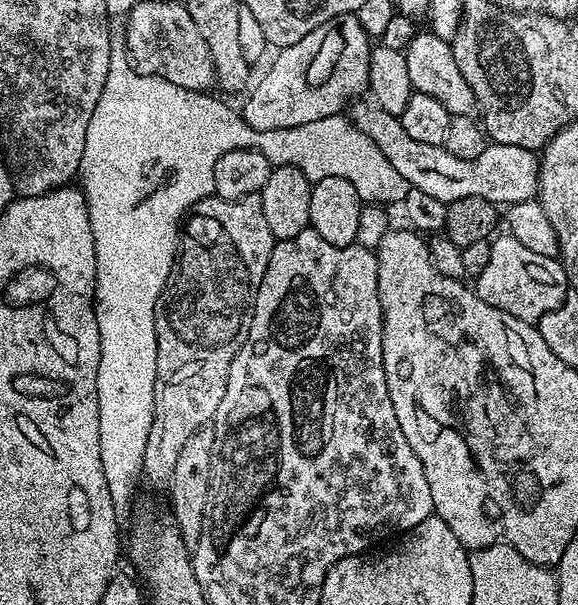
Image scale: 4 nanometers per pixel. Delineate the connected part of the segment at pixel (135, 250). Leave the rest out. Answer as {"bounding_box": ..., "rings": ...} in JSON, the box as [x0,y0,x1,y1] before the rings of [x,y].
{"bounding_box":[79,36,409,519],"rings":[[[110,36],[109,46],[111,47],[111,59],[107,67],[107,83],[103,83],[103,95],[99,95],[99,103],[95,103],[95,111],[91,115],[91,123],[87,123],[87,143],[83,151],[81,160],[81,171],[79,174],[79,188],[85,195],[85,206],[91,219],[91,231],[95,239],[95,295],[93,296],[93,310],[95,319],[99,323],[99,371],[97,372],[97,394],[99,395],[99,459],[103,459],[103,476],[107,478],[107,491],[111,491],[111,503],[115,507],[115,515],[118,519],[125,519],[130,516],[129,504],[133,501],[133,496],[137,493],[137,480],[142,480],[143,474],[143,451],[147,448],[147,434],[151,431],[151,419],[155,415],[155,371],[157,370],[157,336],[155,335],[155,307],[163,287],[167,283],[167,275],[171,275],[173,260],[177,254],[177,243],[179,240],[179,230],[183,225],[183,218],[192,210],[195,203],[199,203],[205,197],[214,196],[213,180],[215,179],[215,163],[227,155],[227,151],[236,149],[257,149],[269,161],[269,164],[276,167],[278,165],[293,165],[303,175],[307,175],[310,183],[328,177],[342,177],[355,187],[355,191],[361,196],[362,202],[389,207],[392,201],[397,203],[404,202],[409,184],[395,171],[395,167],[387,161],[387,155],[375,145],[359,127],[353,125],[348,116],[338,115],[319,119],[315,123],[303,123],[299,127],[287,127],[286,129],[276,129],[275,131],[255,131],[242,119],[240,112],[236,108],[232,109],[229,105],[224,105],[217,97],[209,97],[208,92],[194,91],[175,87],[175,83],[167,83],[159,77],[144,77],[134,69],[129,61],[129,55],[125,52],[125,42],[120,36]]]}

